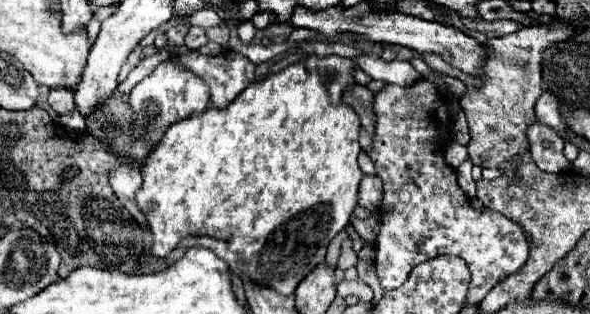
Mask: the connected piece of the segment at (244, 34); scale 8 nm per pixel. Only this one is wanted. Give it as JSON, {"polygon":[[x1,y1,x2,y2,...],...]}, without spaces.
{"polygon":[[242,21,238,25,238,37,242,43,250,43,254,39,254,35,256,35,256,27,252,21]]}

